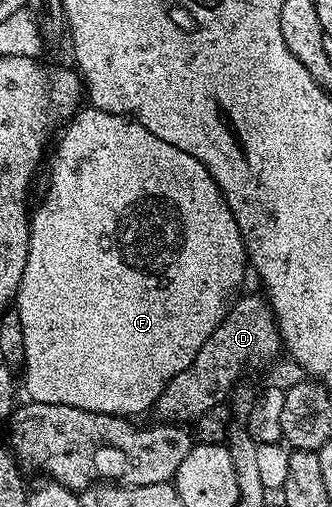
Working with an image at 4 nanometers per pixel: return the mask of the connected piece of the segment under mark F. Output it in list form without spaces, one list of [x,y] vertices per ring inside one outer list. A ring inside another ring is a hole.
[[[93,106],[79,107],[61,129],[58,153],[50,168],[50,197],[33,213],[30,222],[30,245],[24,266],[22,281],[16,297],[16,311],[20,314],[20,326],[24,326],[24,358],[26,359],[26,392],[33,402],[76,406],[89,412],[103,412],[109,416],[134,418],[137,412],[150,412],[155,400],[160,398],[164,386],[180,370],[184,370],[196,358],[200,346],[208,342],[208,334],[216,330],[231,299],[230,291],[248,272],[248,257],[242,241],[240,226],[216,186],[212,174],[192,154],[184,154],[172,142],[156,138],[152,130],[140,126],[125,114],[105,112]]]

